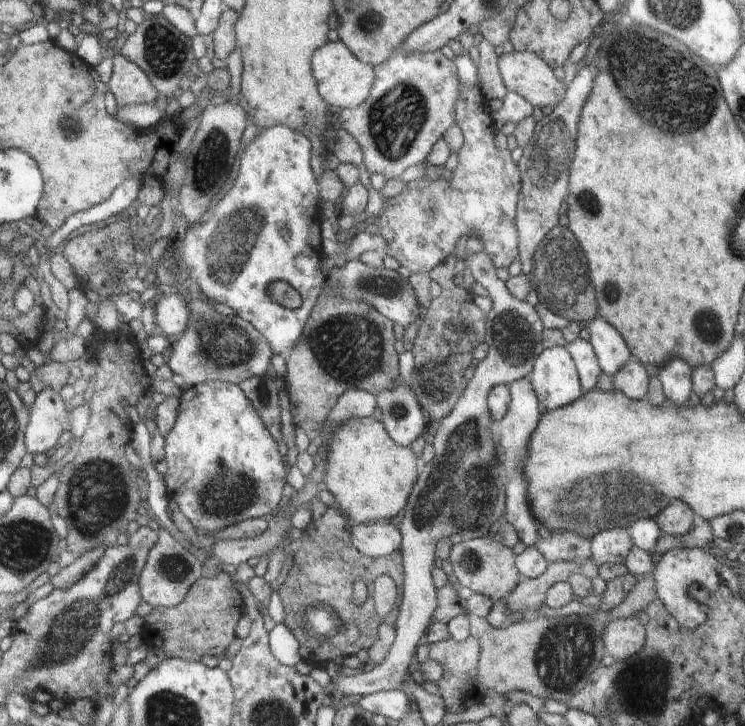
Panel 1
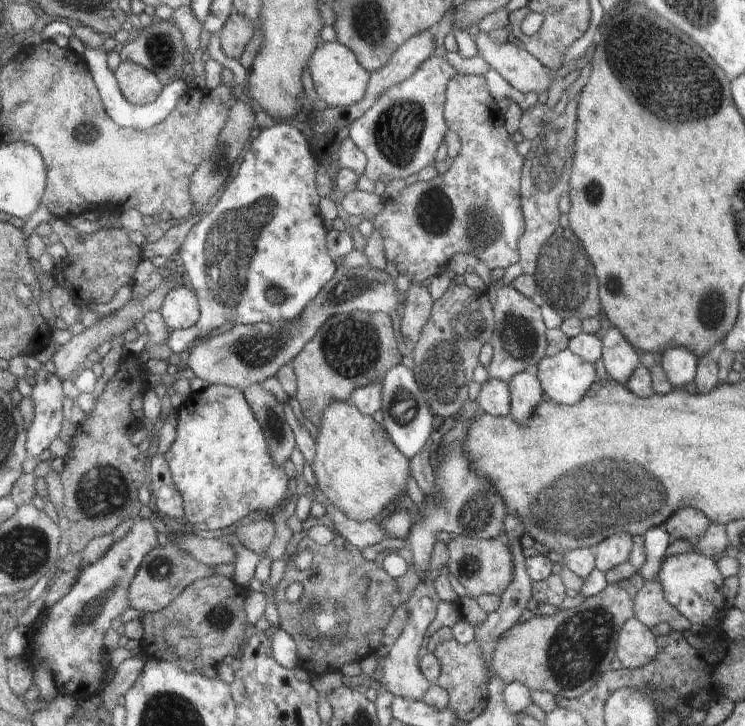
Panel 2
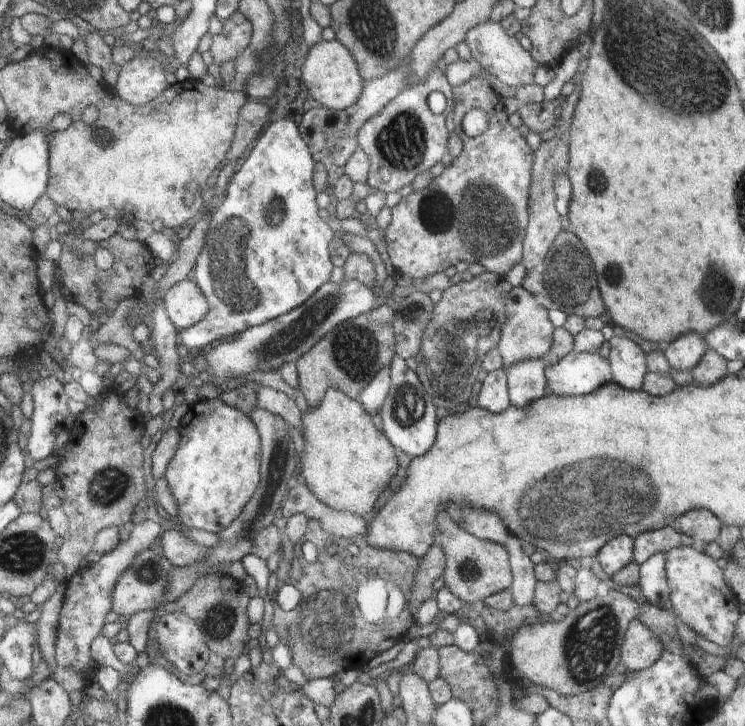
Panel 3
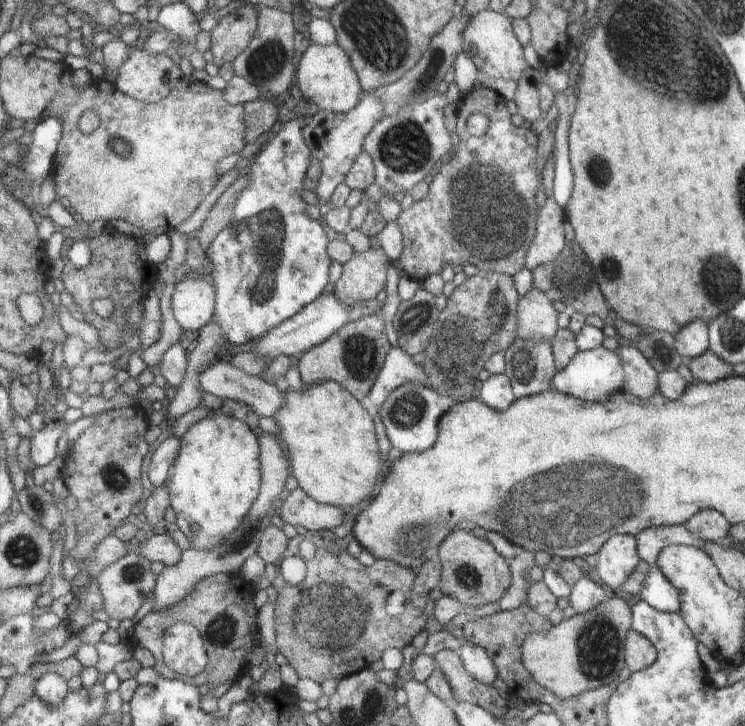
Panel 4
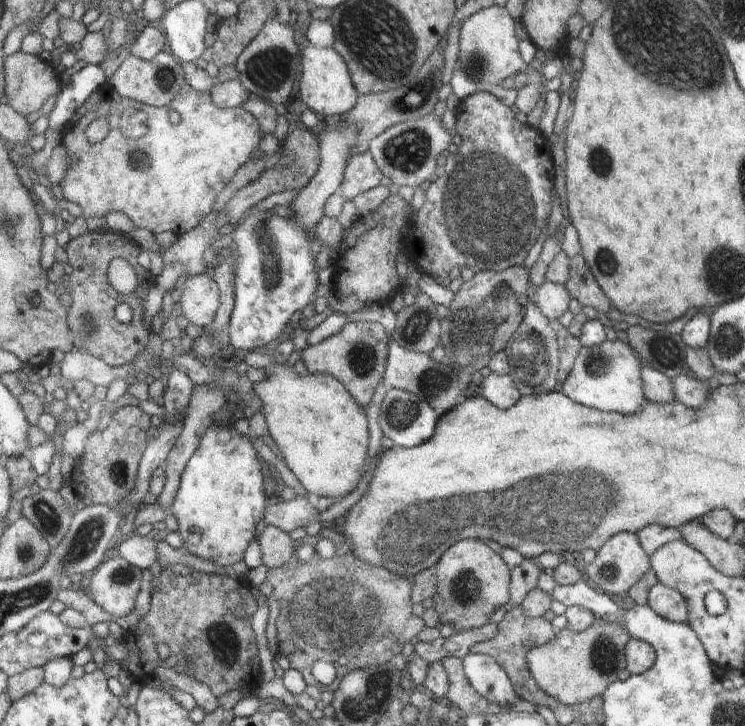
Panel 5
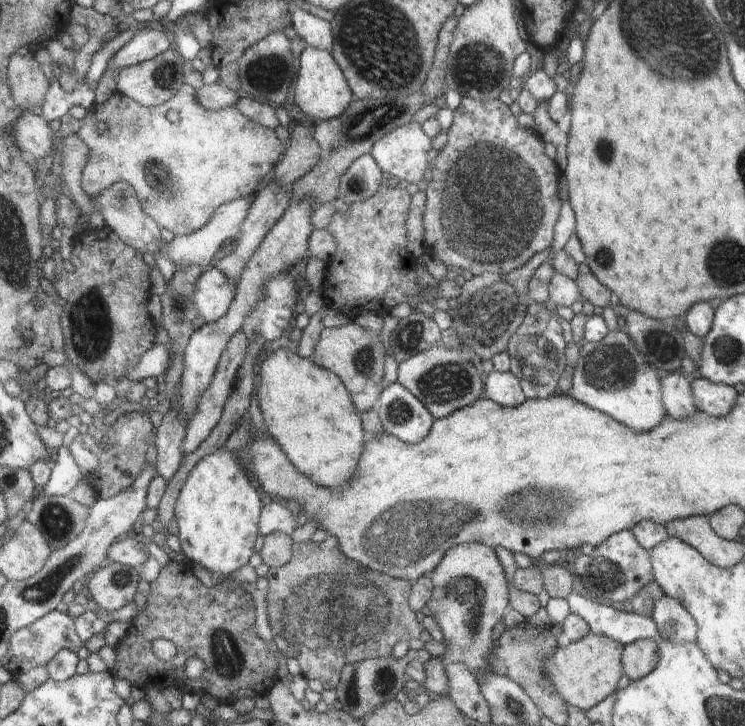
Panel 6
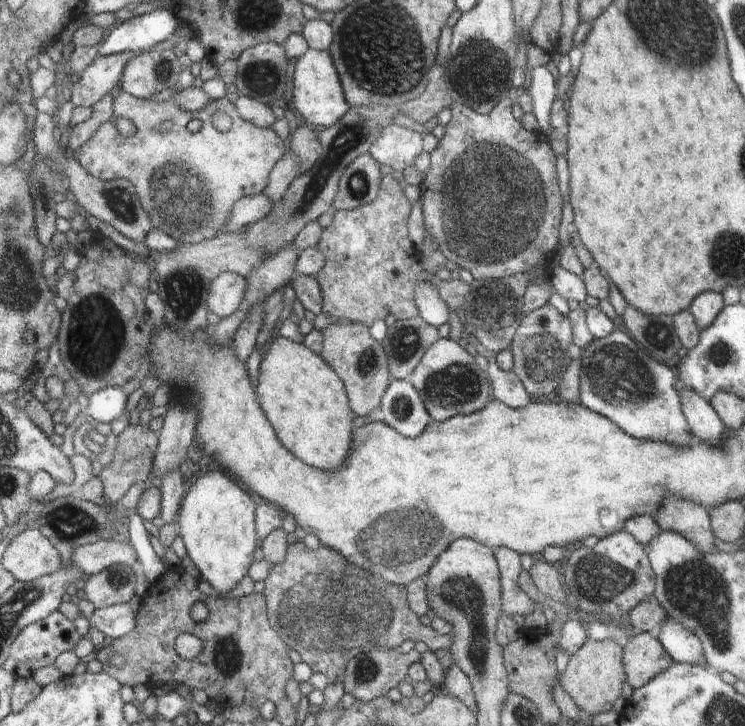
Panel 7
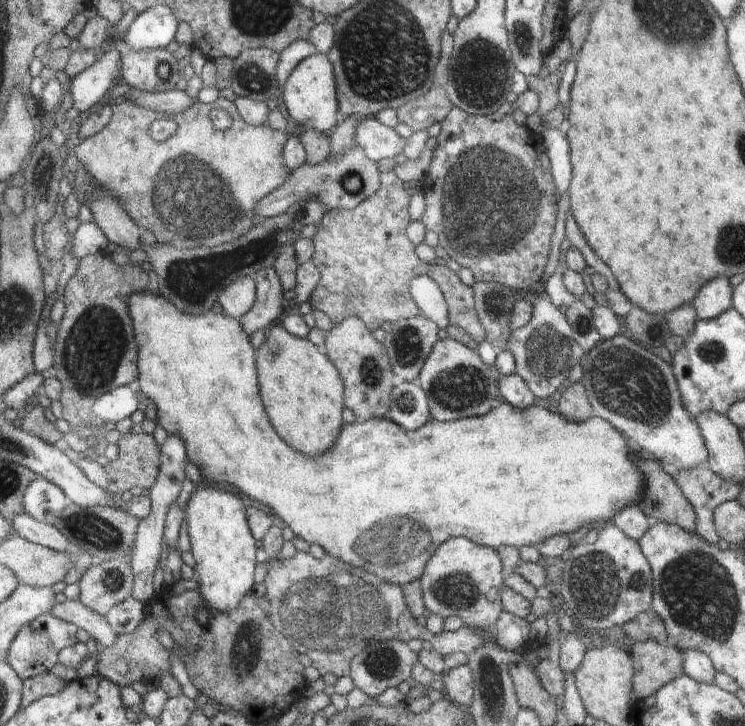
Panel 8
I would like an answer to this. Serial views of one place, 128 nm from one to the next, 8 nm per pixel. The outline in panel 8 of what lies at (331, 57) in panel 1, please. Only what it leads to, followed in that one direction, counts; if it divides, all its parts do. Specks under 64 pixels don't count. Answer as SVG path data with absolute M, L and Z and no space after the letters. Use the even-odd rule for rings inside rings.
M325 54L308 55L302 59L290 73L282 88L282 96L290 118L297 122L297 128L292 132L284 149L285 164L289 172L305 161L305 148L299 142L299 136L306 129L316 129L325 133L336 126L341 119L336 76L333 65Z

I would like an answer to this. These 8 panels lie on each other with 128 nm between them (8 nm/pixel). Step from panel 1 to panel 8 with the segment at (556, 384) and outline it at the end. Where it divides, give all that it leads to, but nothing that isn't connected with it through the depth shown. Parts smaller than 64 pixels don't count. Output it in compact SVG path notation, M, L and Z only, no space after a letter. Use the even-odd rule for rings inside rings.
M626 332L611 339L603 339L596 343L581 364L583 376L581 383L588 393L590 404L594 407L596 417L607 420L615 429L626 434L647 455L658 460L668 470L693 469L709 462L709 449L702 436L697 419L680 404L680 393L672 376L672 369L664 360L652 354L652 350L644 350L636 342L632 342Z

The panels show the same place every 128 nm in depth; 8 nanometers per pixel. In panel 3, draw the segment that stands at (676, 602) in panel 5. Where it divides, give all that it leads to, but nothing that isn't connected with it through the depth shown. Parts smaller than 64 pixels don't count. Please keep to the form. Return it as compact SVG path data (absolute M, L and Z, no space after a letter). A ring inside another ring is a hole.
M657 551L646 562L640 564L640 590L647 602L655 607L669 600L669 586L665 571L666 551Z

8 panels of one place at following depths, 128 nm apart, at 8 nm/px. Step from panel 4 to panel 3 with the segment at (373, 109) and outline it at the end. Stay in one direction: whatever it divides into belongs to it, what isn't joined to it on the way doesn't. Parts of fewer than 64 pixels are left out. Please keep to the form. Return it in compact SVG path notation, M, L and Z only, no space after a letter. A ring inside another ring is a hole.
M406 58L402 67L386 73L379 79L364 82L364 90L357 103L344 110L332 110L328 107L313 108L299 116L301 136L308 142L312 155L317 163L322 163L327 172L328 188L345 175L345 164L357 149L357 134L365 126L366 121L376 116L393 98L396 98L409 84L405 76L409 75Z

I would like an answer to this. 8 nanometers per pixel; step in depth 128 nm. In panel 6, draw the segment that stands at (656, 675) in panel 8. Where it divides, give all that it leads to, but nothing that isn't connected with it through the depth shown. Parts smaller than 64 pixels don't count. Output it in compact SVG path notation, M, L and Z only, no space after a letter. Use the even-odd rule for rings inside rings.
M638 640L626 646L622 656L625 662L625 674L632 680L650 675L660 663L660 650L654 640Z

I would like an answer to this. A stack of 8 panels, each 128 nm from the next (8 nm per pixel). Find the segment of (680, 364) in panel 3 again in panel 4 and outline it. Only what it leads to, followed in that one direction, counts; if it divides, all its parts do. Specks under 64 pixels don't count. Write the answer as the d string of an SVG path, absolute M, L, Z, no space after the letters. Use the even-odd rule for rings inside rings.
M694 320L694 324L686 324L682 332L674 335L676 350L684 362L709 349L709 324L702 320Z

